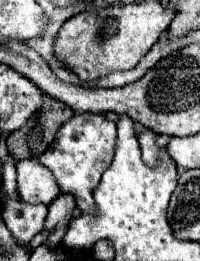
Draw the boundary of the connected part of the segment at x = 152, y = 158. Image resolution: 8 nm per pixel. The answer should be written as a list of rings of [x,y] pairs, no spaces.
[[[145,129],[143,133],[137,135],[139,139],[139,145],[143,149],[143,161],[147,165],[155,165],[157,163],[157,153],[159,153],[159,147],[157,147],[157,133],[153,133],[151,129]]]

